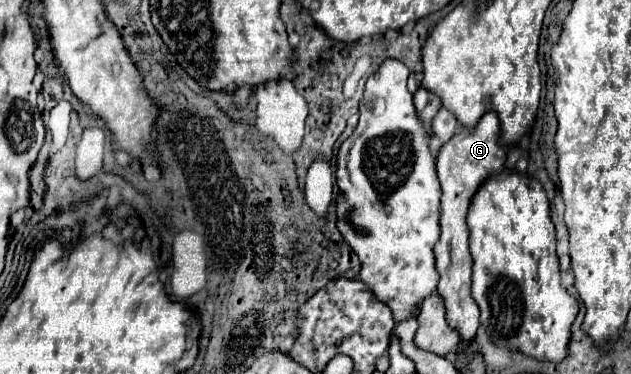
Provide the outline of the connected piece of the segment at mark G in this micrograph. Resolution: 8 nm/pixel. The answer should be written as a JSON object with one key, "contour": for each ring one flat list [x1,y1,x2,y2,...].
{"contour":[[495,111,485,113,475,127,463,127,455,133,437,155,437,175,441,181,441,237,435,243,435,267,439,271,437,291,447,307,447,321,451,327,457,327,461,341,469,343,479,329,479,307,471,297,471,267,473,259,469,253,469,229,465,223,467,207,477,191,477,187,491,175,503,169,507,157,507,147,501,143,501,125]]}

